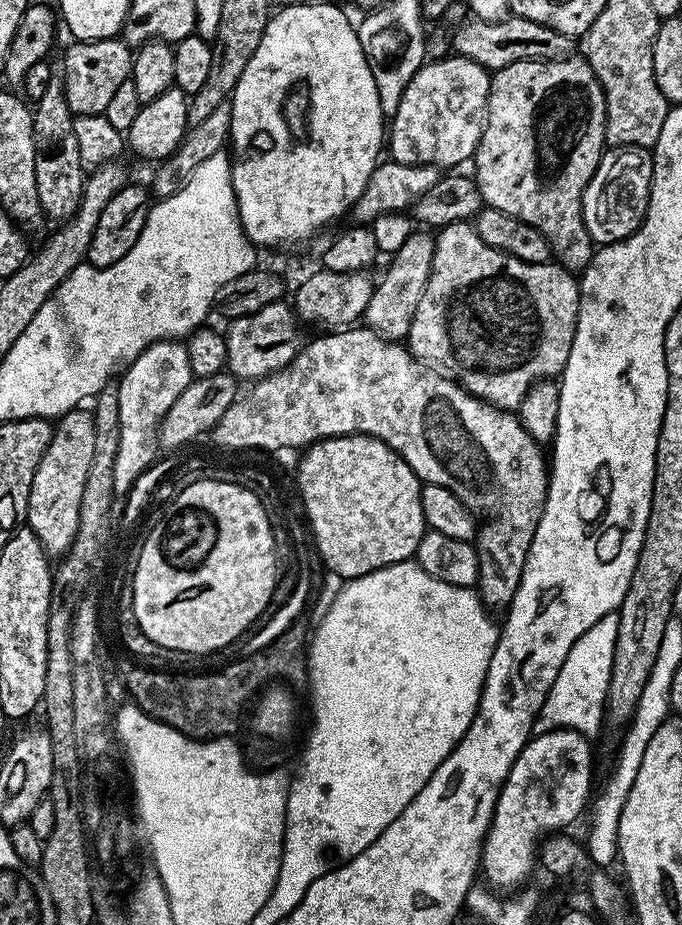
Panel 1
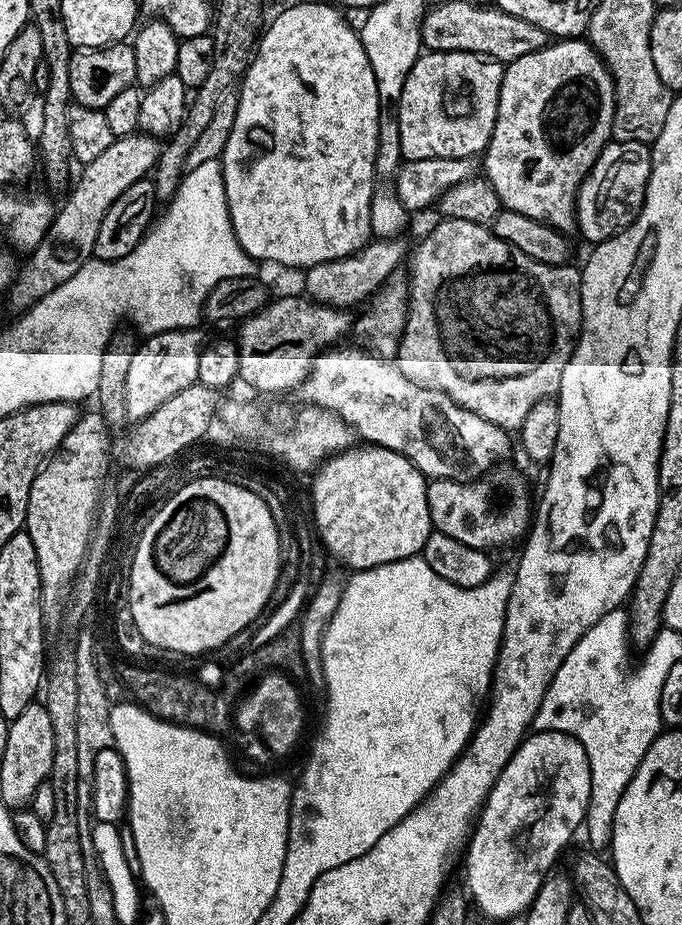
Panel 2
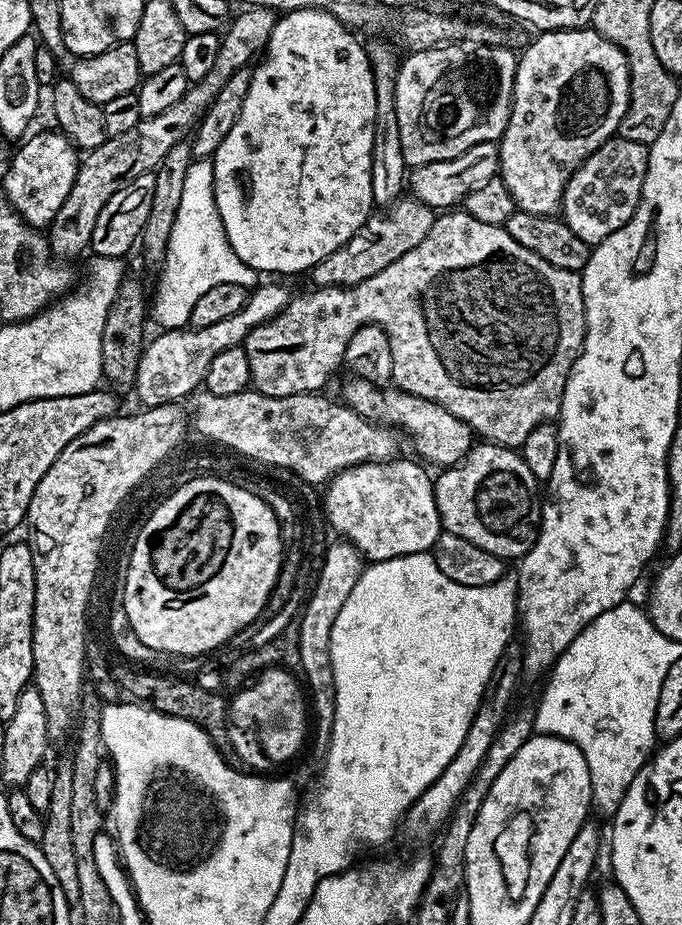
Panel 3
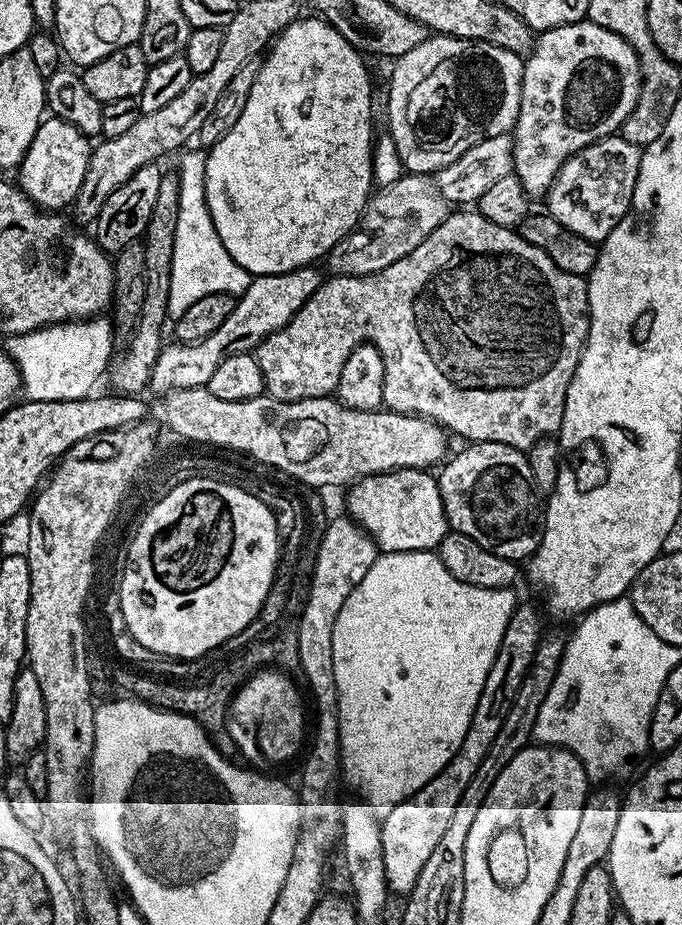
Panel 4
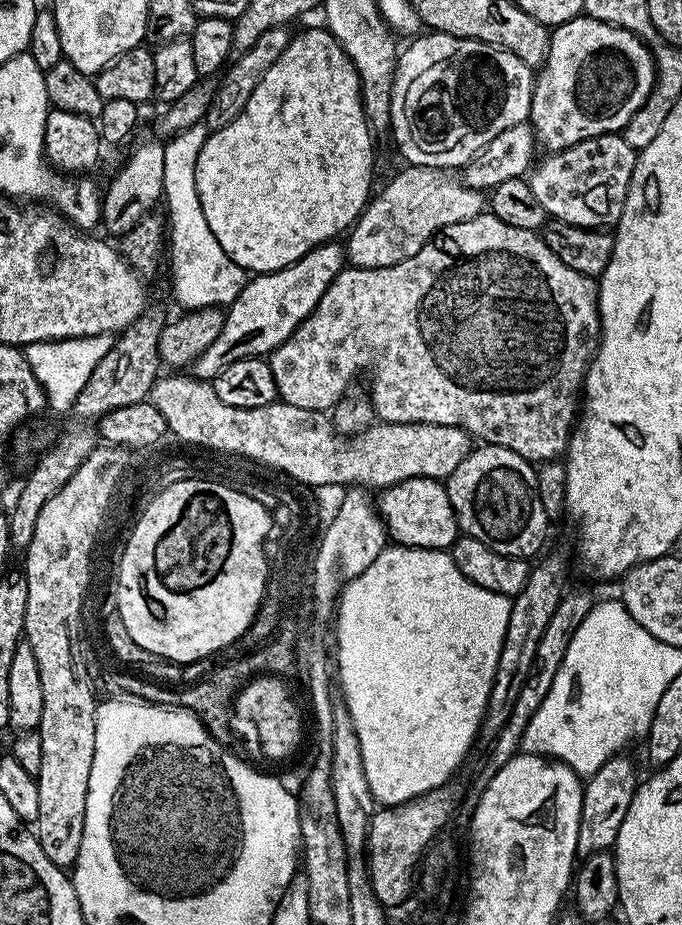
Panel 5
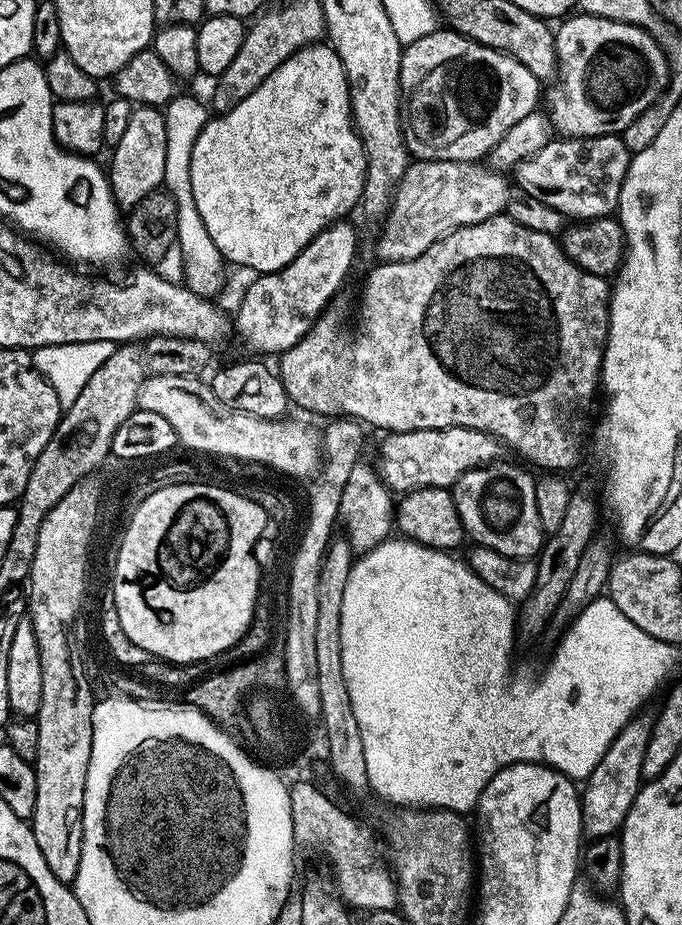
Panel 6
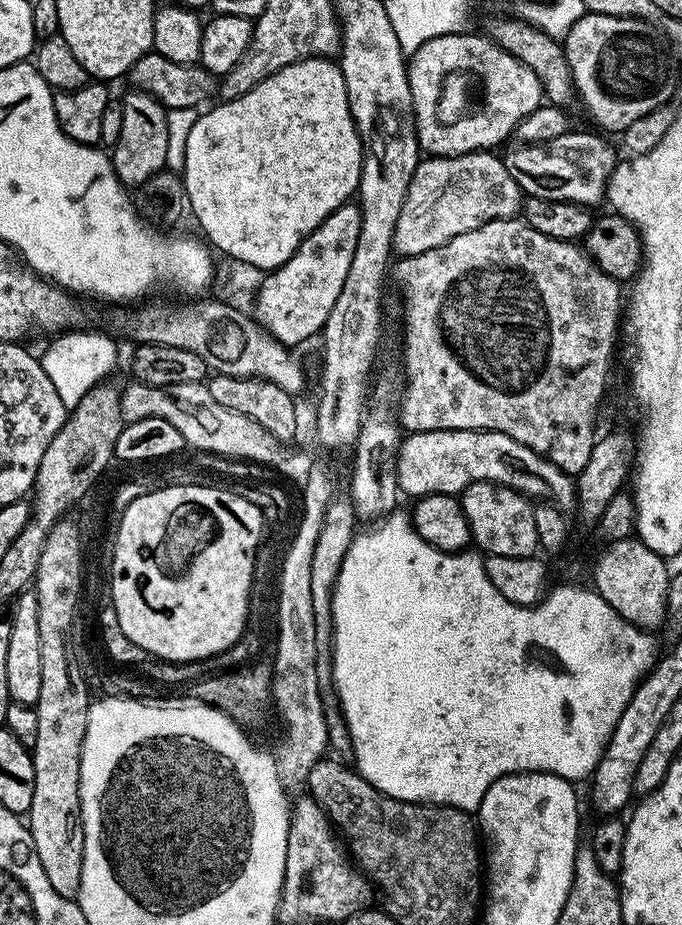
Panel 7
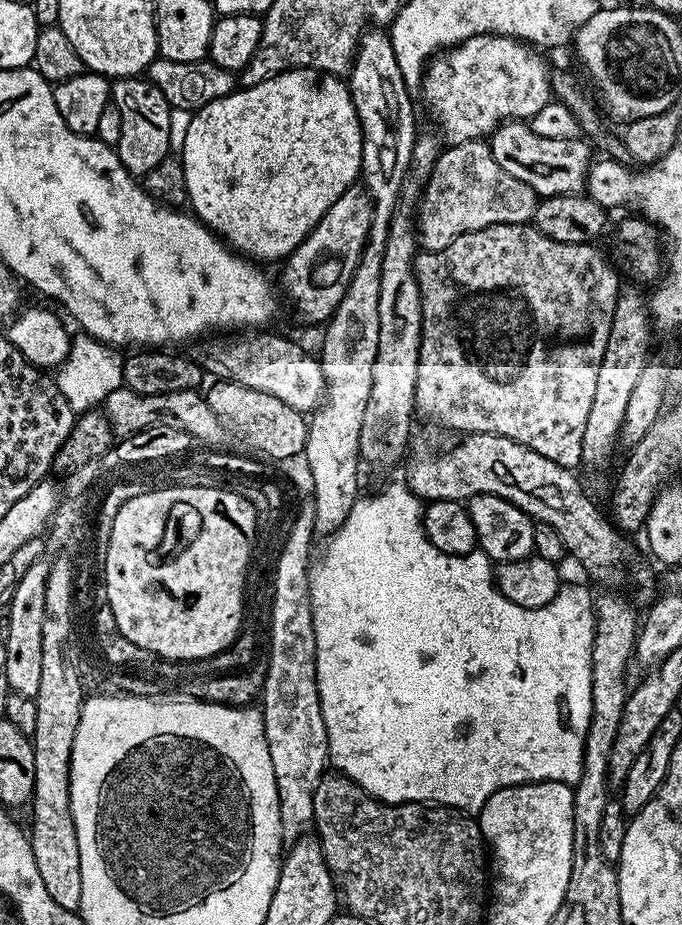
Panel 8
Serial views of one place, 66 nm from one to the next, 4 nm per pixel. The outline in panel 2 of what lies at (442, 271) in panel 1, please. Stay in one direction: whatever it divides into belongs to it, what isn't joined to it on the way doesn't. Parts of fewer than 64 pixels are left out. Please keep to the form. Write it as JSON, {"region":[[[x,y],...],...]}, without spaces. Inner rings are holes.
{"region":[[[441,219],[439,223],[429,230],[428,237],[417,246],[416,253],[412,256],[412,274],[410,273],[408,281],[408,317],[404,333],[401,334],[400,351],[394,359],[395,363],[400,365],[400,373],[410,378],[410,382],[414,382],[419,388],[429,388],[446,394],[458,406],[478,414],[478,418],[486,418],[486,422],[492,422],[494,426],[505,430],[519,430],[522,422],[526,422],[526,414],[530,414],[530,410],[534,410],[538,402],[555,397],[560,391],[562,370],[566,370],[566,362],[570,362],[582,327],[581,269],[572,268],[573,266],[546,266],[522,254],[522,250],[514,250],[514,246],[502,242],[502,238],[492,233],[491,227],[483,224],[446,219]]]}

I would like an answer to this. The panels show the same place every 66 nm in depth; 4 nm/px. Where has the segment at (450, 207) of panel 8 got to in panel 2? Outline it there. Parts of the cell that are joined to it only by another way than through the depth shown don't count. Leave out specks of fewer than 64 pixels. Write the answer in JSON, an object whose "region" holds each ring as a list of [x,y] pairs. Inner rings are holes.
{"region":[[[400,238],[395,240],[373,239],[360,248],[361,252],[353,251],[341,257],[340,260],[315,264],[303,273],[305,288],[303,291],[307,299],[315,300],[318,304],[328,304],[331,308],[345,310],[352,310],[355,304],[360,304],[365,299],[364,304],[400,268],[400,259],[404,256],[402,241],[403,239]]]}

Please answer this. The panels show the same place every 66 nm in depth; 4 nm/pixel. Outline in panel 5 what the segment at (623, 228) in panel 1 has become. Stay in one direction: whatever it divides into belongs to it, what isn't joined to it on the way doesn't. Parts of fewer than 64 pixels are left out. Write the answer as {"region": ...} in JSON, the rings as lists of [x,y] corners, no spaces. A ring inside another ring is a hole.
{"region":[[[623,135],[595,136],[589,140],[578,142],[561,152],[545,155],[544,161],[537,163],[527,177],[528,185],[534,190],[534,198],[542,202],[549,217],[553,220],[570,222],[583,228],[607,229],[620,221],[622,210],[626,206],[626,194],[630,190],[630,178],[634,174],[634,166],[638,152],[624,141]]]}

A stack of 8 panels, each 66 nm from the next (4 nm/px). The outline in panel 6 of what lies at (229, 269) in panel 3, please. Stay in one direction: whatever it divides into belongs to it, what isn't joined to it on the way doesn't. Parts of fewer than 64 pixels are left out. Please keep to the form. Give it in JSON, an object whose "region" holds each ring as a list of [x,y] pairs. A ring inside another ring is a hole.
{"region":[[[177,94],[168,101],[163,109],[166,122],[166,174],[163,187],[176,199],[178,206],[178,234],[176,243],[178,253],[184,259],[183,283],[191,292],[209,298],[224,284],[224,255],[214,246],[214,238],[206,231],[206,222],[202,222],[202,214],[198,214],[198,206],[194,206],[194,194],[190,190],[190,158],[194,154],[194,142],[198,142],[198,134],[208,125],[210,108],[207,103],[195,100],[192,96]]]}

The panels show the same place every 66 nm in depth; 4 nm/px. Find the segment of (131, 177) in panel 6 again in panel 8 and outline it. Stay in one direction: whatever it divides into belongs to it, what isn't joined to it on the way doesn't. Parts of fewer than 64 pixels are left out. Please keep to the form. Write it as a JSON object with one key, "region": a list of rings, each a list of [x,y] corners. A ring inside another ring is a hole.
{"region":[[[126,76],[117,79],[110,88],[111,103],[118,106],[122,114],[122,134],[114,145],[122,166],[137,178],[147,176],[158,162],[162,162],[170,155],[170,114],[172,108],[166,102],[166,94],[154,86],[146,78],[140,76]]]}

